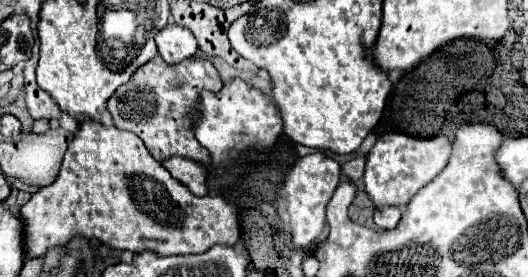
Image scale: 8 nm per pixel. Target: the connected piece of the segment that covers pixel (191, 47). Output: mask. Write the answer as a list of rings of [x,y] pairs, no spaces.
[[[166,26],[156,34],[156,42],[166,64],[178,64],[186,58],[192,58],[198,50],[194,34],[182,26]]]

